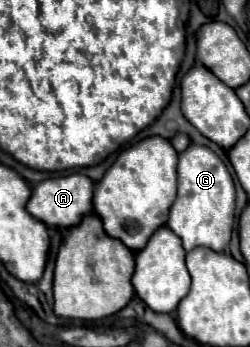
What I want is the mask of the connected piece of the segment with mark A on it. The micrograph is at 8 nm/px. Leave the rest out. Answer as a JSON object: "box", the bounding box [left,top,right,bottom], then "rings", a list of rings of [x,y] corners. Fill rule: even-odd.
{"box":[26,174,94,228],"rings":[[[84,174],[48,178],[48,180],[34,186],[32,196],[26,204],[26,210],[36,220],[40,220],[42,224],[46,224],[50,228],[56,228],[56,226],[70,228],[70,226],[78,224],[78,220],[82,220],[82,216],[92,212],[92,190],[94,190],[94,182]]]}

